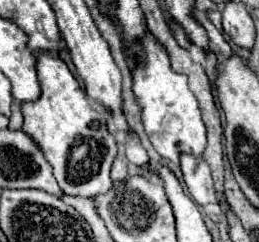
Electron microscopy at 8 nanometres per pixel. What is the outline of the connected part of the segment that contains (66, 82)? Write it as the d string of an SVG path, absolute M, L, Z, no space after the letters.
M40 54L36 70L38 70L40 86L42 86L42 96L36 102L22 104L22 116L24 116L22 132L40 148L46 162L52 166L52 174L56 178L60 190L64 190L66 194L94 196L94 194L102 194L102 192L110 190L110 186L112 186L110 166L116 158L116 140L106 128L106 114L94 112L94 108L88 104L82 88L80 88L80 84L76 82L76 78L68 70L68 66L62 62L62 58L50 56L50 54Z

